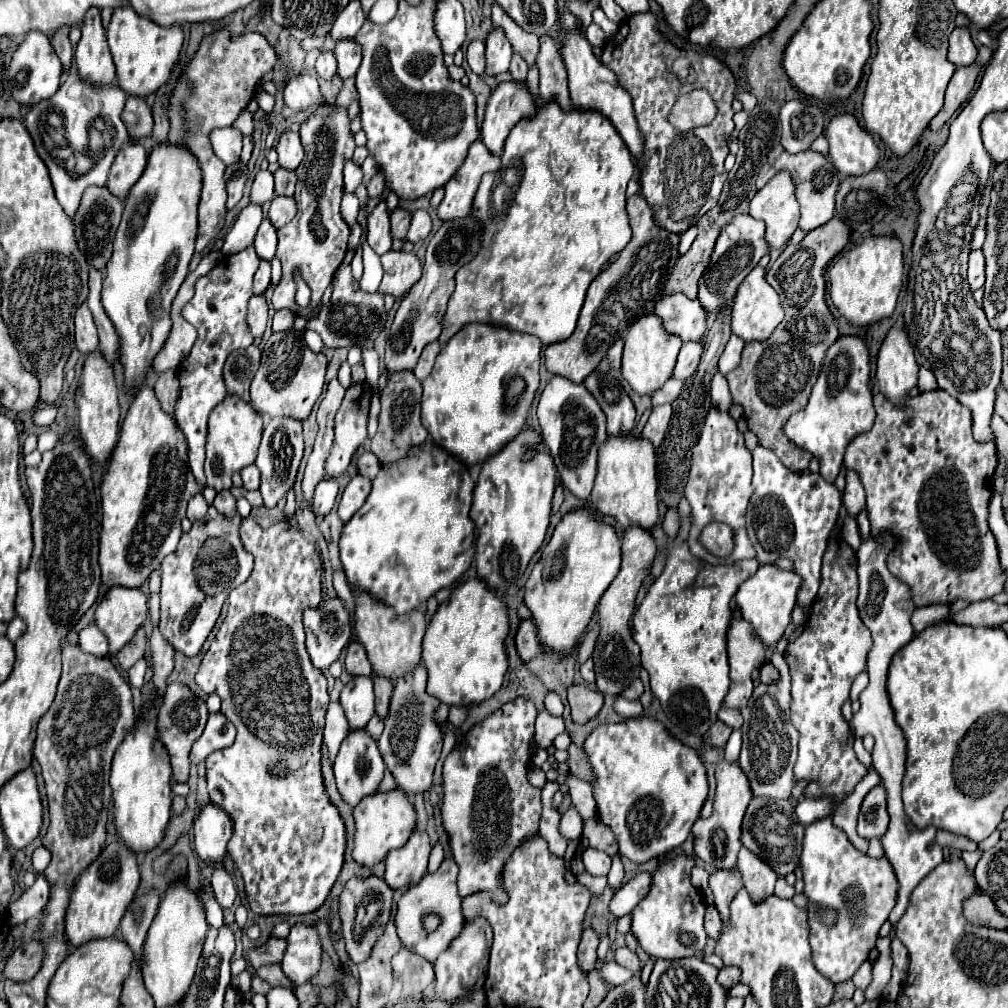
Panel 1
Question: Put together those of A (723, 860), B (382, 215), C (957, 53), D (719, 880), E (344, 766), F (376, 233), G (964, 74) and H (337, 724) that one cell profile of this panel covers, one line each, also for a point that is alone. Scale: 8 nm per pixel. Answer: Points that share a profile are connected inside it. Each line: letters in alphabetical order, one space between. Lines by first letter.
A
B F
C
D
E
G
H

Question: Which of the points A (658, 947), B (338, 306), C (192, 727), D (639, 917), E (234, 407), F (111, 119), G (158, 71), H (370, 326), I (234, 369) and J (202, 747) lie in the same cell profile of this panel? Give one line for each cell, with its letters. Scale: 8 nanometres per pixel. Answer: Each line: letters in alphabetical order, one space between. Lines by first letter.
A D
B H
C
E
F
G
I
J

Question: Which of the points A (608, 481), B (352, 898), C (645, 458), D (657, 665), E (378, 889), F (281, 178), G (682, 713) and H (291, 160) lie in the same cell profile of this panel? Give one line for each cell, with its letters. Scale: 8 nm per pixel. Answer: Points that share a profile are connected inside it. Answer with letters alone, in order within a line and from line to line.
A C
B E
D G
F
H

